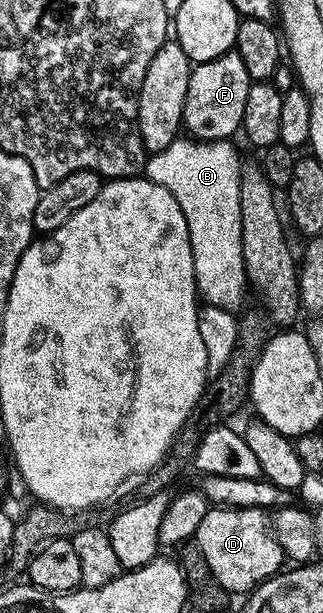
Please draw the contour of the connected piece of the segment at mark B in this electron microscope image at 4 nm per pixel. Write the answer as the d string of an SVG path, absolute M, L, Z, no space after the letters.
M179 140L167 148L167 152L159 152L148 159L143 171L149 181L167 188L171 196L183 210L187 222L191 248L195 256L195 276L197 277L198 295L208 305L234 312L246 305L245 290L245 257L243 256L243 220L241 219L241 167L242 159L237 159L237 150L232 141L210 142L200 144L191 140Z

